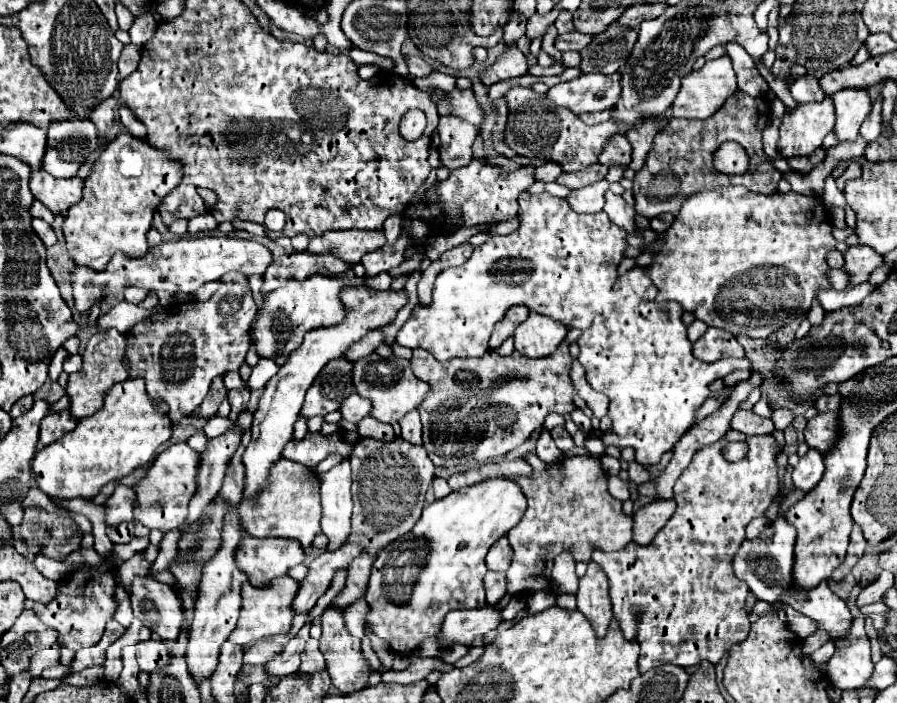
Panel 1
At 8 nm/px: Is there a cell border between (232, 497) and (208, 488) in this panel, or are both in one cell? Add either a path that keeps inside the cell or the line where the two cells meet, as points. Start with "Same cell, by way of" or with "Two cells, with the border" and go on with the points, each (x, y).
Two cells, with the border (217, 497), (217, 493), (223, 484), (227, 465), (235, 454), (237, 447), (241, 444)

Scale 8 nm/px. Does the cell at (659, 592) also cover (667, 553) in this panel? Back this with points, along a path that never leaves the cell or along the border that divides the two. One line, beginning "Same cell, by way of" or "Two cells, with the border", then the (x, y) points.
Same cell, by way of (662, 577)

